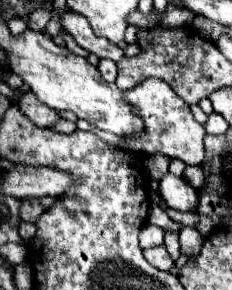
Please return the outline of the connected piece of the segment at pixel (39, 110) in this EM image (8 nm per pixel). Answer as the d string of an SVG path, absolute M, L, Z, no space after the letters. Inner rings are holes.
M31 92L23 94L17 104L19 104L19 110L21 110L35 126L49 126L49 124L53 124L53 122L59 118L59 114L57 114L55 110L51 110L51 108L45 106L45 104L41 104Z

